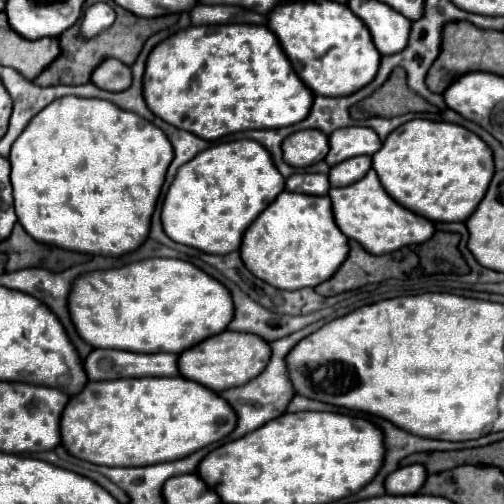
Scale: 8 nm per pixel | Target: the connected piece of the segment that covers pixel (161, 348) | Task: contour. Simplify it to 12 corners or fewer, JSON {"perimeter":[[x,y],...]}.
{"perimeter":[[190,262],[78,276],[92,348],[180,354],[226,330],[232,300]]}

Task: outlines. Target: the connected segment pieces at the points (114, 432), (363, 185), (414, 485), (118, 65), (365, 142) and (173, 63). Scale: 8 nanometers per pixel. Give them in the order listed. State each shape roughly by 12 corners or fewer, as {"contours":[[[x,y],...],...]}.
{"contours":[[[174,378],[86,382],[60,420],[102,466],[184,458],[236,426]],[[374,170],[330,188],[336,226],[370,254],[424,244],[434,224]],[[420,464],[394,470],[384,488],[388,494],[416,494],[426,480]],[[110,58],[94,70],[92,82],[110,92],[132,84],[130,66]],[[340,128],[330,134],[328,166],[372,156],[382,146],[372,128]],[[190,26],[144,100],[204,140],[292,126],[314,92],[268,26]]]}

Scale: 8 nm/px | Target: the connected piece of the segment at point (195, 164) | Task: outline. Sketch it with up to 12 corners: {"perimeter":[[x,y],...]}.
{"perimeter":[[256,140],[180,166],[162,228],[206,254],[240,248],[284,190]]}

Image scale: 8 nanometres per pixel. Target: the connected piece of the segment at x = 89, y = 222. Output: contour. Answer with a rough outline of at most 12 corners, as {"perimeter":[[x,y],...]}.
{"perimeter":[[64,96],[8,160],[34,240],[122,256],[148,238],[172,144]]}

